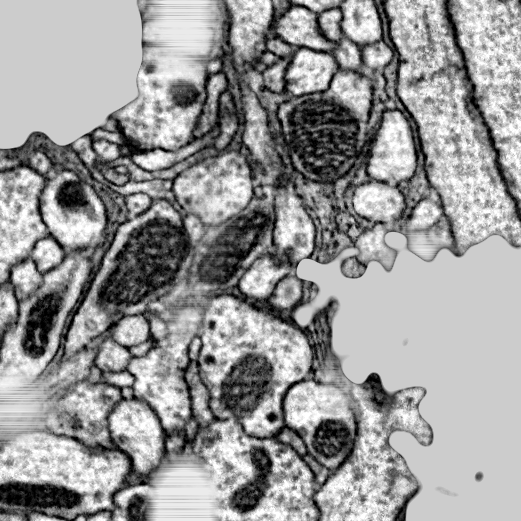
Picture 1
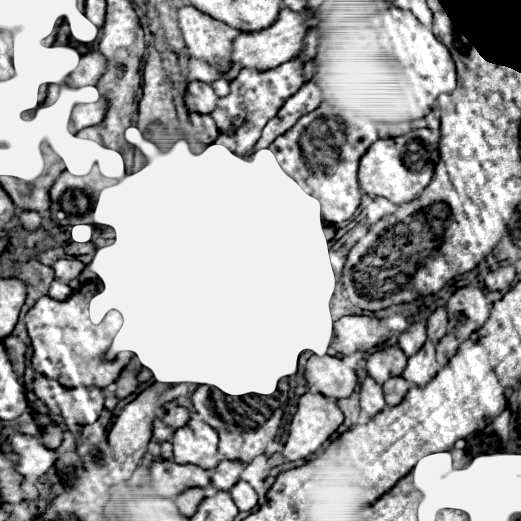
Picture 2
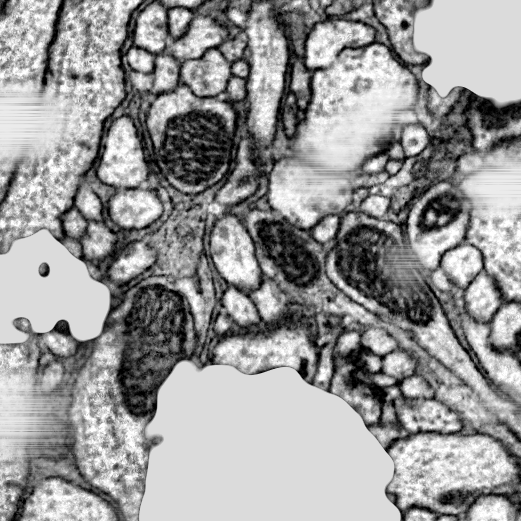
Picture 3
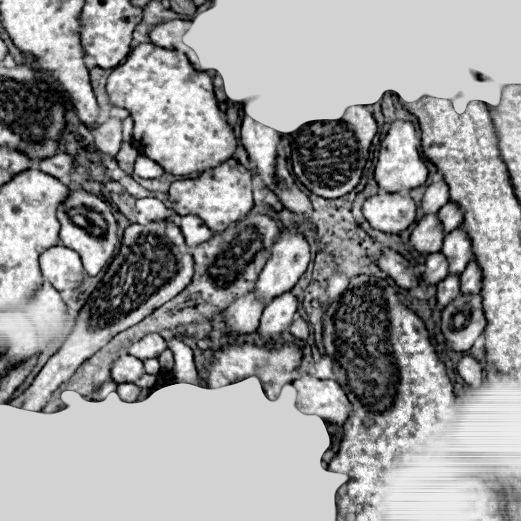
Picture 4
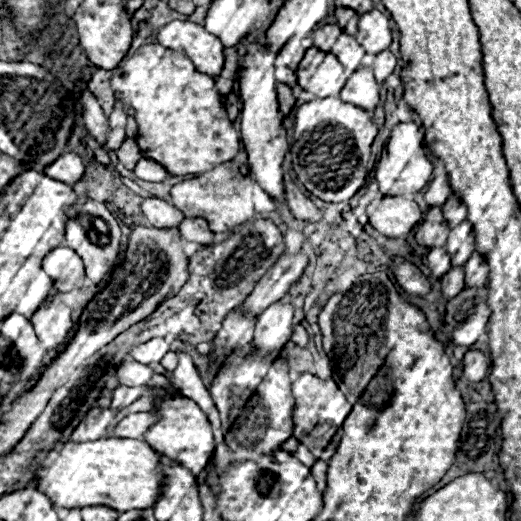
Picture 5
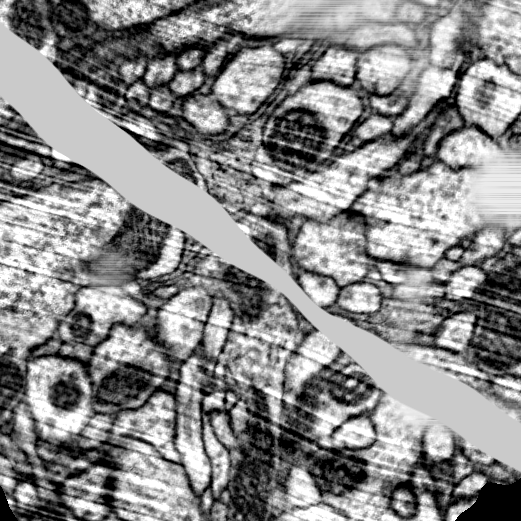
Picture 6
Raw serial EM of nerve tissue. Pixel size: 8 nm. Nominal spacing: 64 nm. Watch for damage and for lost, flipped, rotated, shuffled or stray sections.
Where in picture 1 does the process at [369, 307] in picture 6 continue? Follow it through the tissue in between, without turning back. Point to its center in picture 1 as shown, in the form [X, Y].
[137, 204]

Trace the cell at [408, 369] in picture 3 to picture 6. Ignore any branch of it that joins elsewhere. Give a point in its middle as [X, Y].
[220, 424]

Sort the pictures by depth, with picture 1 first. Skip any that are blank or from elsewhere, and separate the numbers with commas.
1, 2, 3, 4, 5, 6

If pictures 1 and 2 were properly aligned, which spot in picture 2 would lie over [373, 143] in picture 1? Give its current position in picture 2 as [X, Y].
[287, 422]

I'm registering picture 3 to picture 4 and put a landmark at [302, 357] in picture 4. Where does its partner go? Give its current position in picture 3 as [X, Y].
[218, 357]

